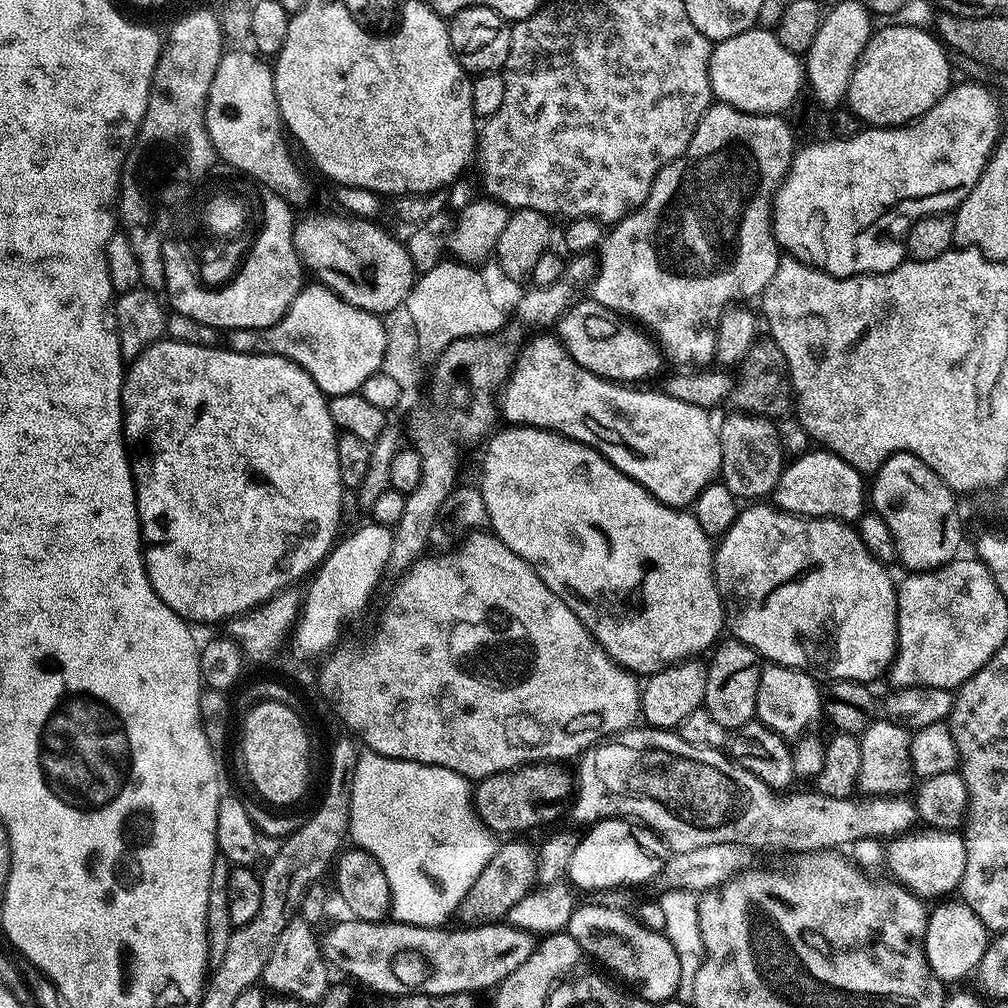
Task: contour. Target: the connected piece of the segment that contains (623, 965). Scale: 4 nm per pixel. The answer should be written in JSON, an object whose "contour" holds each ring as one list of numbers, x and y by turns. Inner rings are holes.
{"contour":[[584,904,581,908,579,905,573,907,566,931,597,965,605,964,614,975,621,976,629,984,627,987,643,1000,659,1006,663,1000,677,999,676,991,682,987,682,968,674,946,663,931,648,929,631,911,607,908,604,904]]}

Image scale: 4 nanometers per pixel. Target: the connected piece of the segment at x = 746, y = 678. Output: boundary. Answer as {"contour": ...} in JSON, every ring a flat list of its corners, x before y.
{"contour":[[724,638,715,645,711,656,712,660,707,661,708,677,706,678,706,694,702,707,716,719,718,726,723,728,731,730,743,724,749,724,756,715,758,682,762,667,760,653,754,651,750,646,746,646,740,640]]}

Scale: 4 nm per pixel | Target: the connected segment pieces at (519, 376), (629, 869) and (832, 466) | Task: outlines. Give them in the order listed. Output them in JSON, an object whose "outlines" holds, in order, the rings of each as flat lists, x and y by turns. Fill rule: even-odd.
{"outlines":[[[555,335,536,336,524,349,519,350,515,357,514,367,511,375,502,388,502,395,498,400,498,408,505,416,507,423,512,426,523,426,525,428,544,428,548,432,558,432,561,436,568,436,571,440,576,440,580,444,590,446,596,452,601,452,605,458,614,465,618,470,622,470,622,474,626,474,634,482,641,484,651,496,656,497,662,504,668,505,670,508,687,509,695,504,698,494,702,494,702,490,706,485,713,483,720,475,720,467,722,466,722,446,720,445,720,433,717,425,712,424,712,420,707,411,698,406,694,406,690,402,682,402,673,396,667,396,664,391,656,390,656,392,639,392,636,386,617,386,613,381,606,380,602,376,595,376,590,370,578,366,578,362,574,362,574,358,567,352,564,345,560,343]],[[600,818,576,841,567,879,580,888,616,888,619,884,644,884,661,875,670,849,651,828,640,822]],[[827,450,808,452,796,461,789,463,780,473,774,491,774,504,781,512,805,518,835,518,841,522,855,522,860,519,866,508,866,484,863,484,862,473,857,468,851,468,841,457]]]}

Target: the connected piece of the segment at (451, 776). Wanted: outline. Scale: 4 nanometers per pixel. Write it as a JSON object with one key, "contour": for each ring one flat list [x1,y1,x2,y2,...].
{"contour":[[367,750,361,751,352,775,347,835,355,847,369,852,385,871,392,895,391,919,397,924,427,928,449,923,448,915,459,909,462,898,478,882,478,874,482,874,498,847,497,837,473,807,473,789,468,777,437,764,419,764]]}

